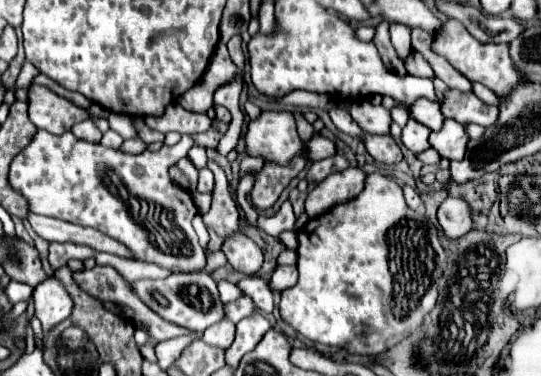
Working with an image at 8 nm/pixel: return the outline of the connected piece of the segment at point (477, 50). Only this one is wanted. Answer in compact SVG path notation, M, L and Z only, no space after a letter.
M448 20L444 24L444 32L442 36L434 38L432 50L436 54L442 54L456 70L460 70L468 80L472 82L480 82L484 86L488 86L494 94L504 96L510 90L514 90L514 86L520 80L518 70L514 70L514 62L510 62L508 56L508 44L482 44L478 42L458 20Z

